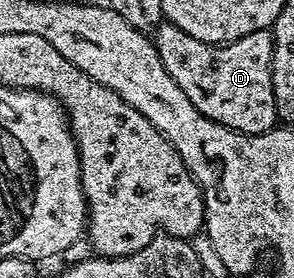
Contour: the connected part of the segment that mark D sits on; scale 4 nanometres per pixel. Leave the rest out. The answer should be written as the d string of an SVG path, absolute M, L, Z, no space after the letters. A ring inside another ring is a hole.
M161 22L151 39L167 74L175 78L179 90L191 98L191 106L195 106L199 114L248 136L269 132L278 123L275 90L269 73L273 68L270 29L247 34L230 44L208 44L191 38L191 34L179 30L179 26Z

